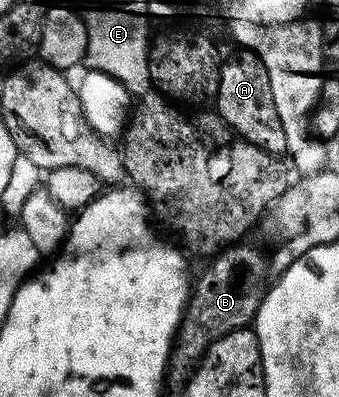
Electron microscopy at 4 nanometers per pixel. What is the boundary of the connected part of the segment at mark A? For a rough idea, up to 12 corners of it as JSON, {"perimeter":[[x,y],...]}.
{"perimeter":[[252,50],[221,59],[216,114],[278,157],[287,138]]}

